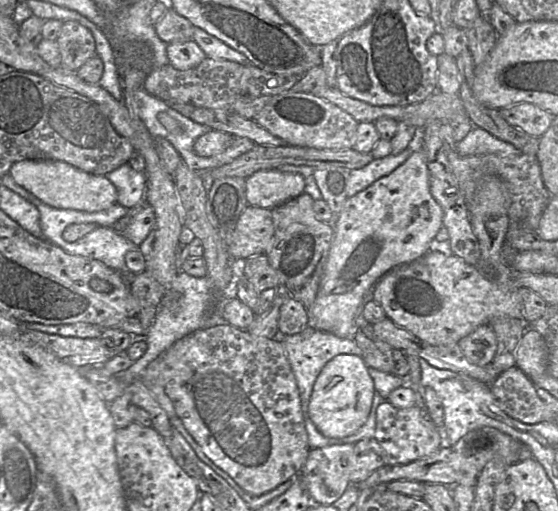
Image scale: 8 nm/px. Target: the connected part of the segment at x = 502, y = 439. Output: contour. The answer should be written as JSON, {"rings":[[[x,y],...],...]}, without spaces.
{"rings":[[[485,426],[468,432],[456,443],[441,447],[432,454],[407,464],[384,464],[372,472],[365,480],[357,484],[359,490],[386,487],[391,481],[414,480],[428,484],[443,484],[450,491],[458,484],[475,487],[477,477],[484,466],[494,458],[501,458],[510,465],[526,458],[526,447],[522,442],[496,428]]]}

